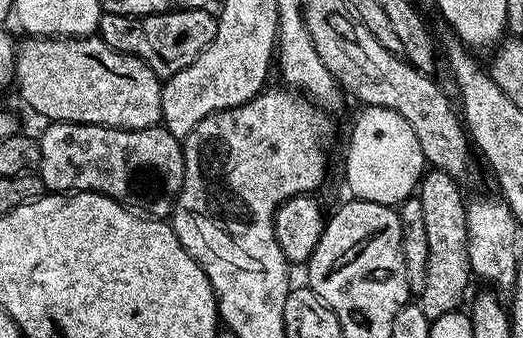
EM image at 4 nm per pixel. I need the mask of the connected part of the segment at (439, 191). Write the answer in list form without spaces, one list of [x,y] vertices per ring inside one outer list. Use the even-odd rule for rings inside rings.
[[[430,168],[422,176],[419,196],[423,203],[423,220],[427,226],[427,275],[423,279],[423,291],[419,304],[423,315],[434,321],[439,315],[458,312],[461,300],[469,289],[471,272],[467,249],[466,195],[461,194],[458,178],[442,169]]]

